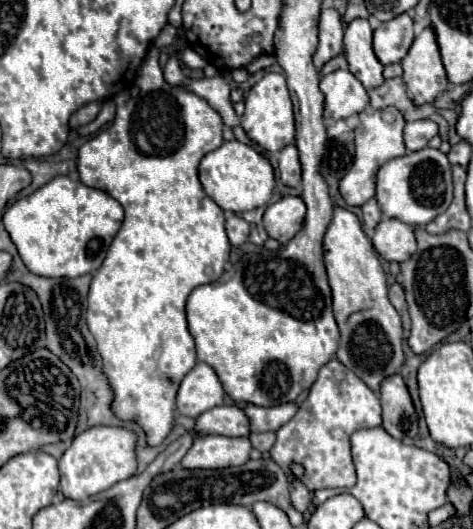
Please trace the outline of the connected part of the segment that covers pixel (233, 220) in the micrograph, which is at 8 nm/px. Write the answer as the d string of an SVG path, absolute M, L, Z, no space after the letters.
M231 215L225 221L225 229L227 229L227 237L229 237L231 245L241 245L249 237L249 223L239 215Z

